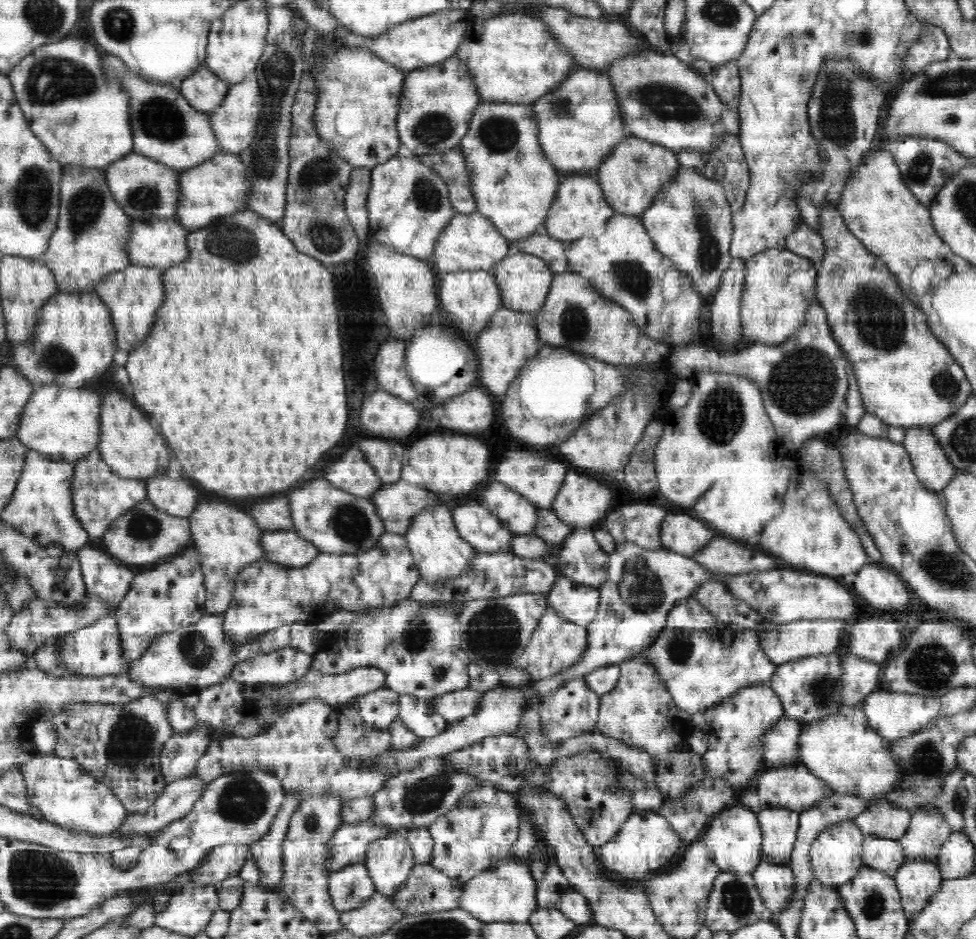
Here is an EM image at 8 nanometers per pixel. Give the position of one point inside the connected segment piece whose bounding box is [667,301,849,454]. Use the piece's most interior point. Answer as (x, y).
(803, 381)

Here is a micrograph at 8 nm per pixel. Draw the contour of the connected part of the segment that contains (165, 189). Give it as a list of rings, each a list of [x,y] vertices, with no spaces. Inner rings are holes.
[[[132,152],[109,165],[105,169],[105,176],[112,198],[134,222],[174,218],[179,201],[182,171],[176,171],[152,158]]]

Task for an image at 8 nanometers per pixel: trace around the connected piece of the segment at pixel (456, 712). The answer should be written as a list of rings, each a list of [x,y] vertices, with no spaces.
[[[471,688],[455,690],[428,700],[434,712],[441,714],[448,724],[462,721],[465,716],[473,715],[480,706],[484,692]]]

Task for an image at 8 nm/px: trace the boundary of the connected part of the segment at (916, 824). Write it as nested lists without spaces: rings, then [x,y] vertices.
[[[938,809],[913,810],[906,834],[897,841],[902,845],[907,859],[936,862],[942,843],[946,842],[952,833],[948,821],[942,817],[942,813],[938,813]]]

